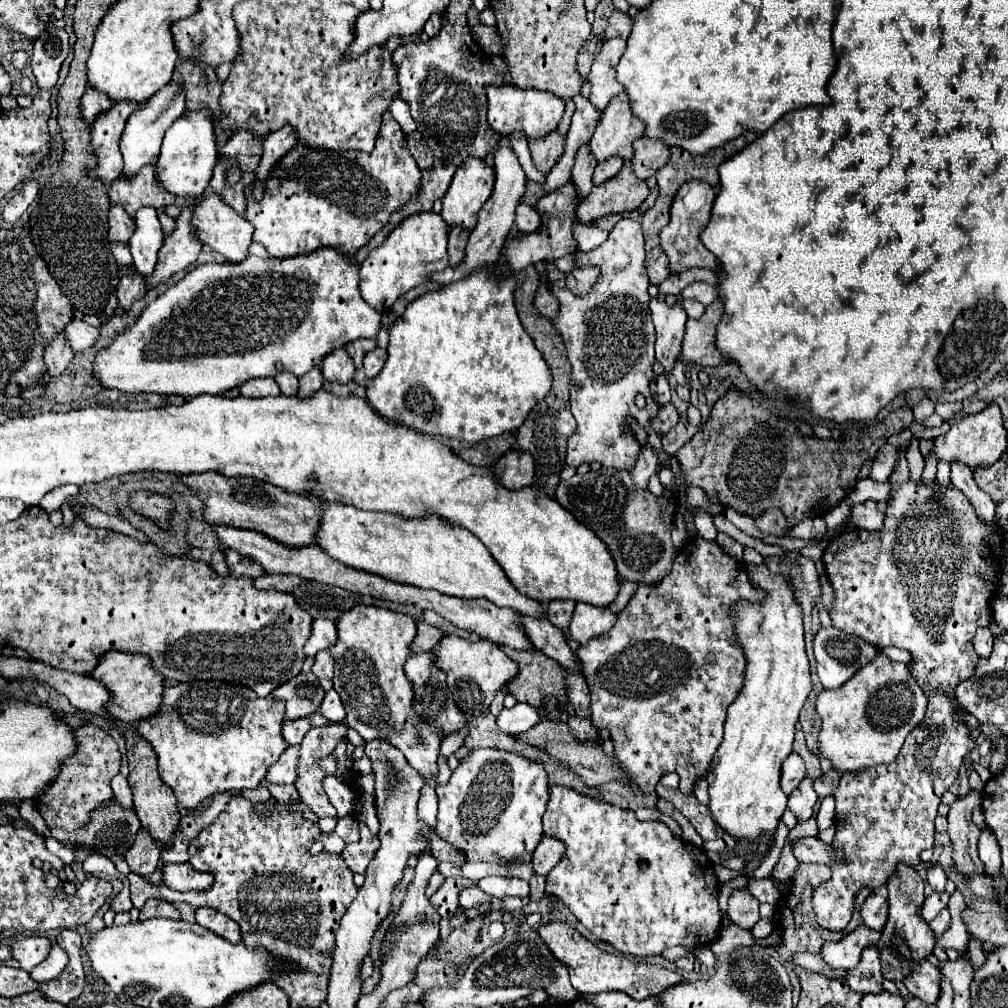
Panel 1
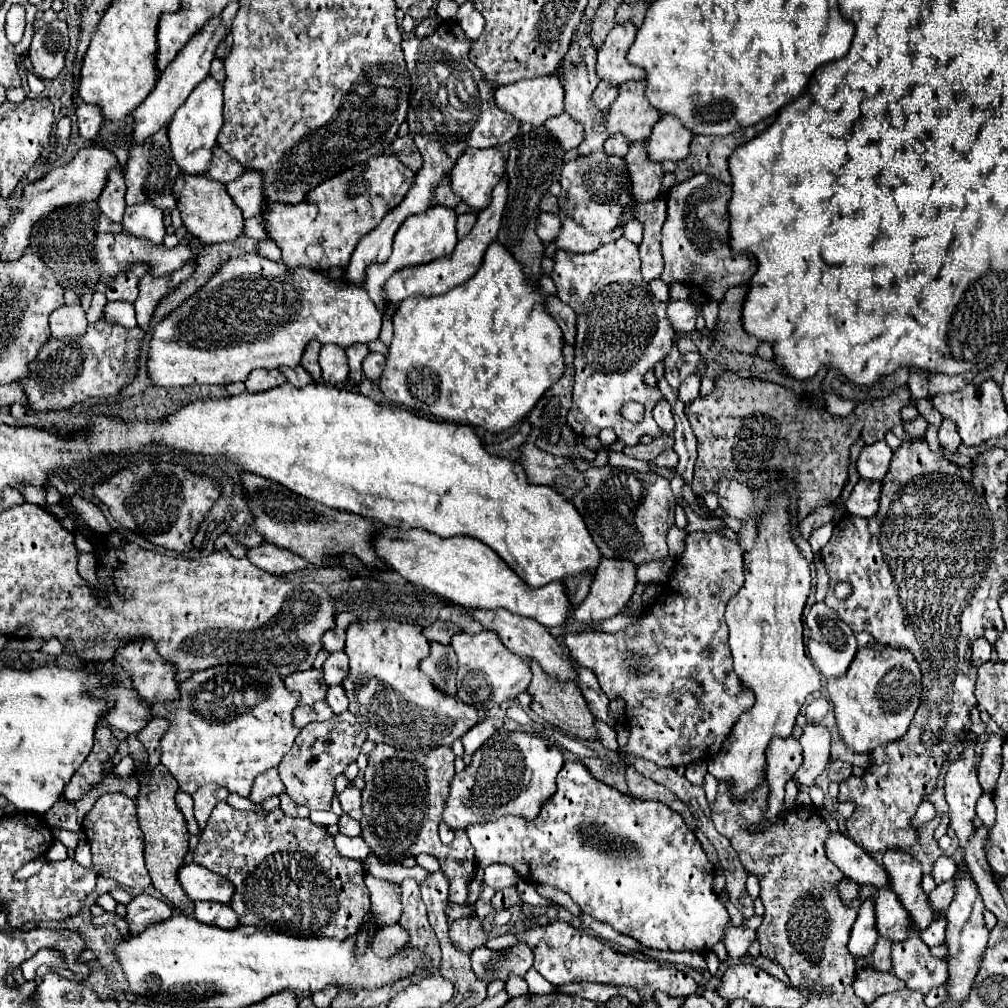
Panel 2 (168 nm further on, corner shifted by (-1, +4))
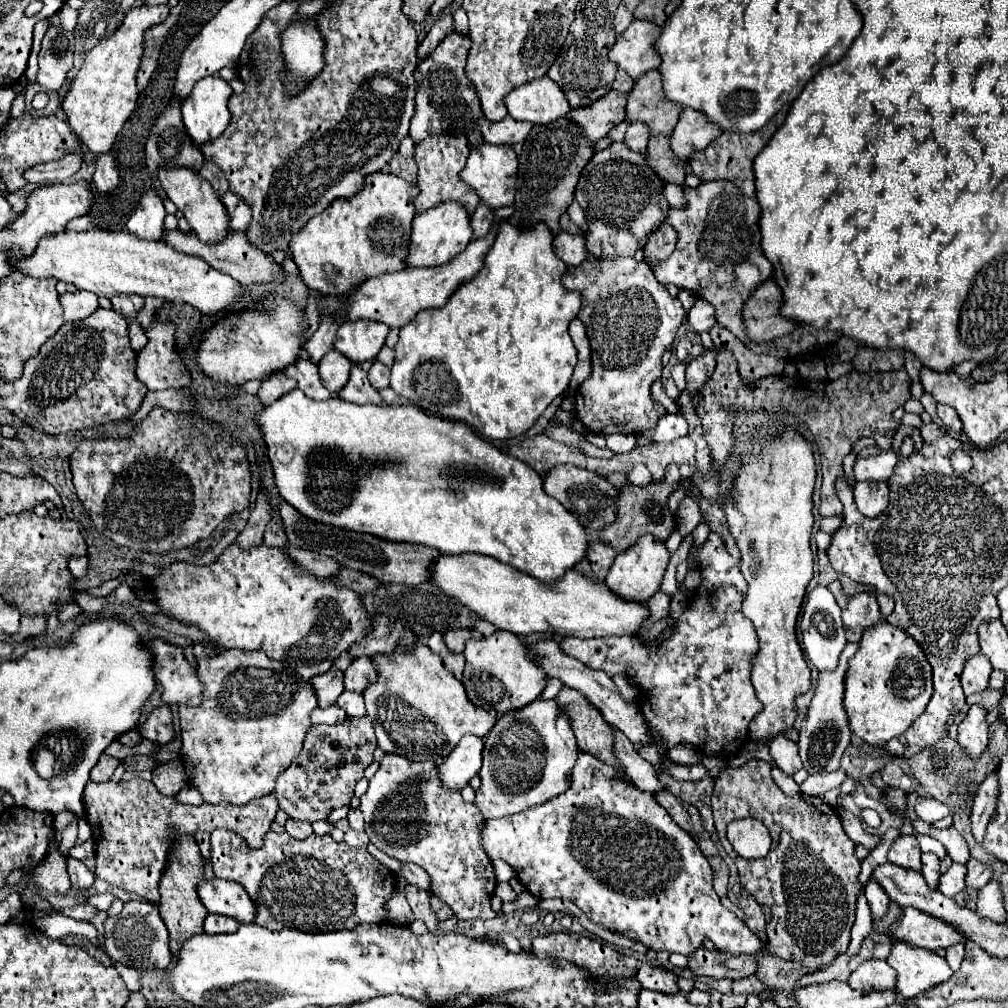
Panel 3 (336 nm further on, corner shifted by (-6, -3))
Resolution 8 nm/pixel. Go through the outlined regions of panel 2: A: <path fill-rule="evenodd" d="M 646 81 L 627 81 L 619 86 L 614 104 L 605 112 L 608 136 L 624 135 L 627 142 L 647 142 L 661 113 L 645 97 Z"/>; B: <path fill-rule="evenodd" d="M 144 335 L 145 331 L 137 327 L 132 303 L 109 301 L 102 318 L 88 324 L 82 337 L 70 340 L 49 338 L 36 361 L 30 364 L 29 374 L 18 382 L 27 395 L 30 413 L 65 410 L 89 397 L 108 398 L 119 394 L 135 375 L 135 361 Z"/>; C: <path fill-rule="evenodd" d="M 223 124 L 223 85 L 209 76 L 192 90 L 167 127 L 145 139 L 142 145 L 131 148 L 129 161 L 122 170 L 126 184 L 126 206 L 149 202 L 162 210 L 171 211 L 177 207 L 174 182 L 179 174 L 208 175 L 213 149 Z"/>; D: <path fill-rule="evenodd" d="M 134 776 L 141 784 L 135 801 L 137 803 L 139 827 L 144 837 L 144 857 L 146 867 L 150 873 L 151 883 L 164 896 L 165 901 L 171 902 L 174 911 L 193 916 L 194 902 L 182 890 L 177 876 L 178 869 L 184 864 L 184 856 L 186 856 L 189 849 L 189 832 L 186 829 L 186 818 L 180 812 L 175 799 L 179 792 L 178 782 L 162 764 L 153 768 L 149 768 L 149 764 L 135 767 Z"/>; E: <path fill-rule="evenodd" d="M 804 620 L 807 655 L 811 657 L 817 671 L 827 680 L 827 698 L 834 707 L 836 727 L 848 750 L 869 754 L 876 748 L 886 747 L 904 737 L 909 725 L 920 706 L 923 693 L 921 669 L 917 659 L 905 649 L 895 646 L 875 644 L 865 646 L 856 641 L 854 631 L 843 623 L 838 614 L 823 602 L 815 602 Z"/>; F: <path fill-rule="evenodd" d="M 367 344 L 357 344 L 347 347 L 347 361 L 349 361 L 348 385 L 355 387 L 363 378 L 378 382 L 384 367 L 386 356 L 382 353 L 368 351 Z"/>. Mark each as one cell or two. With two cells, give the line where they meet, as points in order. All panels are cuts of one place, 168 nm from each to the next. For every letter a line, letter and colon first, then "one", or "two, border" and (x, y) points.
A: one
B: two, border (102, 319), (111, 324), (120, 324), (126, 328), (136, 326)
C: two, border (167, 127), (166, 135), (169, 151), (181, 173)
D: one
E: two, border (860, 645), (847, 671), (839, 677), (827, 678)
F: two, border (371, 352), (363, 359), (361, 364), (364, 377)

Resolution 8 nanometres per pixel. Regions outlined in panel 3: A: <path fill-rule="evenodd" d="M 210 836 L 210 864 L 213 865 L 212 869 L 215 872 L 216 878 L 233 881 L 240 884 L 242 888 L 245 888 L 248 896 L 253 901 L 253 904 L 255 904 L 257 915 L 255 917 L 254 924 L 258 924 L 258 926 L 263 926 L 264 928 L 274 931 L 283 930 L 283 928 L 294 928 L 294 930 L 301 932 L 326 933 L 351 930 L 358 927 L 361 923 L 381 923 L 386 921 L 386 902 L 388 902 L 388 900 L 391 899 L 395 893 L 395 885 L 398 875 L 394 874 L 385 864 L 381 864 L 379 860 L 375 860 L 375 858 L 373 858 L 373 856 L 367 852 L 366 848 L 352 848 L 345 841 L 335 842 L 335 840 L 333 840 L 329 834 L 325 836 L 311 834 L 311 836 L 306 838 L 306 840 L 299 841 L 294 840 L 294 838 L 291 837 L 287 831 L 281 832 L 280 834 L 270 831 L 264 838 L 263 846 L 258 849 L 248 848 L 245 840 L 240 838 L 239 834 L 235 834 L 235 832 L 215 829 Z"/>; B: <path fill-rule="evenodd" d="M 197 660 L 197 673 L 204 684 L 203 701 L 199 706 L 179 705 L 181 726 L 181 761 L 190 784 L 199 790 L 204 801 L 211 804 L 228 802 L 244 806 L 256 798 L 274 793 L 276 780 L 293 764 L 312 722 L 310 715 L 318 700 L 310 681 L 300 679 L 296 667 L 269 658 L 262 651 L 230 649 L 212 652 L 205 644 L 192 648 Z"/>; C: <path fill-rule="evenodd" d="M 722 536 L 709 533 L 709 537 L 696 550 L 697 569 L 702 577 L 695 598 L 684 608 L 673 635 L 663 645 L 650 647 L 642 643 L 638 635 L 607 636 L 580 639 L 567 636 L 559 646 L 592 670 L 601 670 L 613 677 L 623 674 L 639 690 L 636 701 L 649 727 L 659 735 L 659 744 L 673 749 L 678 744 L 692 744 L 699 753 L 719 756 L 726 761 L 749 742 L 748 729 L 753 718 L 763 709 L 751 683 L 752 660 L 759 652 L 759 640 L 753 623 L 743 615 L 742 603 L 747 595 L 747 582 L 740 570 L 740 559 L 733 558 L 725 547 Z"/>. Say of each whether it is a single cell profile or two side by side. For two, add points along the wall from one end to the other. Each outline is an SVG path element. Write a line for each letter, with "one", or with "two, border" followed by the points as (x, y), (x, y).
A: one
B: one
C: one

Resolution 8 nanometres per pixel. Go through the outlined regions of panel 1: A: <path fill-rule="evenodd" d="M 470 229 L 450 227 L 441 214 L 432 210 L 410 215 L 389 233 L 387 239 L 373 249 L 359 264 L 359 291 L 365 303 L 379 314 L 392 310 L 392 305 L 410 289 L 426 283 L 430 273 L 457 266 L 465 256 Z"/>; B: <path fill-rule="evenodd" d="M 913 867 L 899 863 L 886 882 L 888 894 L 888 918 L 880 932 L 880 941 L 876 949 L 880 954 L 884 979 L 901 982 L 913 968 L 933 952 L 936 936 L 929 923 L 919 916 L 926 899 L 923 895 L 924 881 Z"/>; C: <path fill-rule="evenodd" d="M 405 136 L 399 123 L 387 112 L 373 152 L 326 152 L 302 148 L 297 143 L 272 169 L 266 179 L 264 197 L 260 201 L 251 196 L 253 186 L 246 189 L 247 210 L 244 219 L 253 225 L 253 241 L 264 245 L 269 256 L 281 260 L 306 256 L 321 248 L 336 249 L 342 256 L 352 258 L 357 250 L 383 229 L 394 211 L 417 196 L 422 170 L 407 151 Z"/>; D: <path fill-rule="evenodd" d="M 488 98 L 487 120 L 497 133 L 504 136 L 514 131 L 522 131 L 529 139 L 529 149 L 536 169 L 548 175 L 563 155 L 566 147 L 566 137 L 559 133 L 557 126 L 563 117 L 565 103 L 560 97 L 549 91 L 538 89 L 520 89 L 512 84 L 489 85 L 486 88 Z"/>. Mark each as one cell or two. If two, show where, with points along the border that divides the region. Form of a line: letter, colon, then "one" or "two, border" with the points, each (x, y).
A: two, border (450, 227), (447, 236), (447, 256), (450, 265)
B: one
C: one
D: two, border (557, 129), (554, 128), (543, 136), (529, 138)

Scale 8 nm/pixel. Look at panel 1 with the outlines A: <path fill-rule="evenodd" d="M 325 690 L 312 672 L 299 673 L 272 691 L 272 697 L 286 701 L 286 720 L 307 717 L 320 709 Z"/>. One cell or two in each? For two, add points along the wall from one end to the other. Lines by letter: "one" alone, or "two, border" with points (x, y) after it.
A: one

